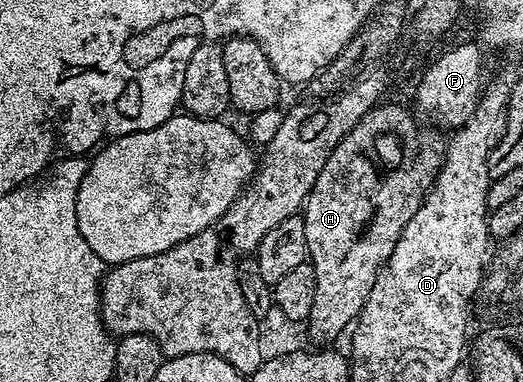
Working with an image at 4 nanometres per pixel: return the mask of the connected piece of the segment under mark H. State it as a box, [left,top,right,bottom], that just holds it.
[300,104,447,344]

